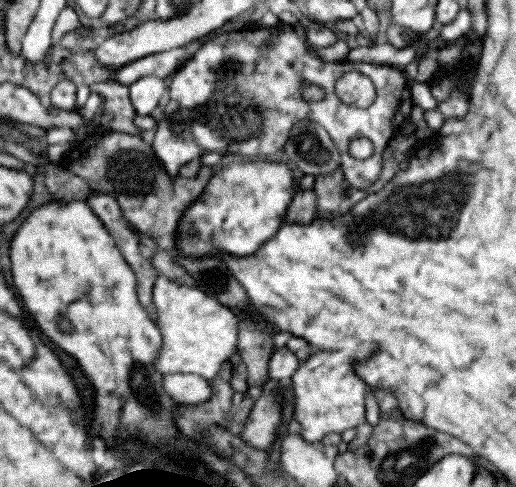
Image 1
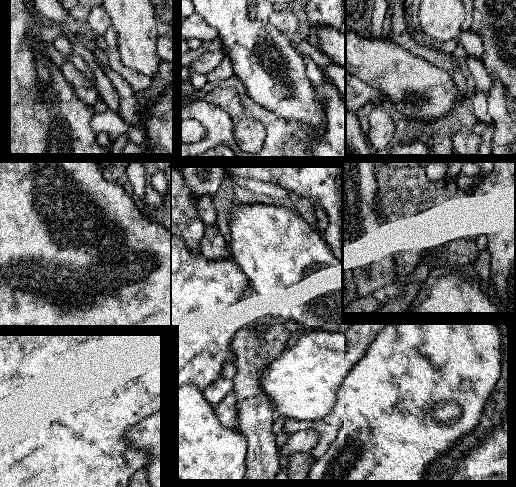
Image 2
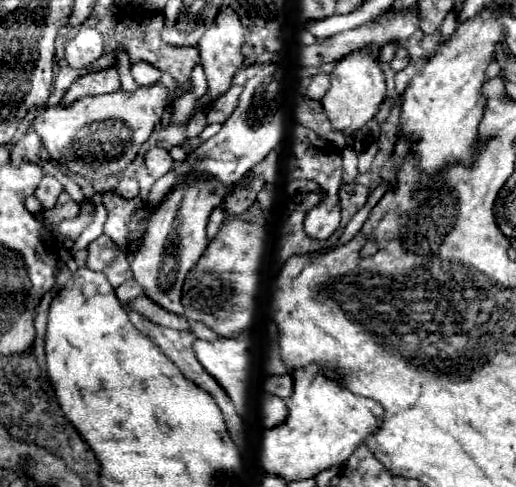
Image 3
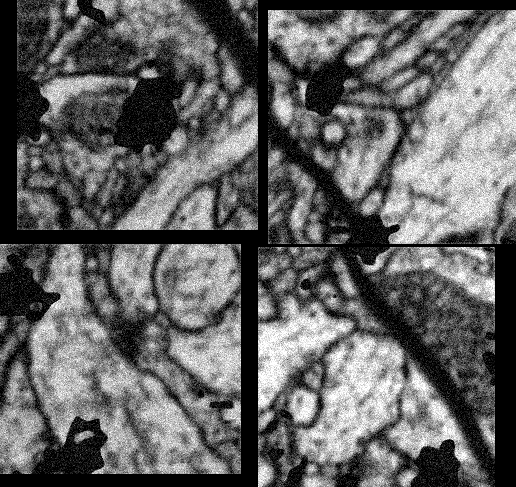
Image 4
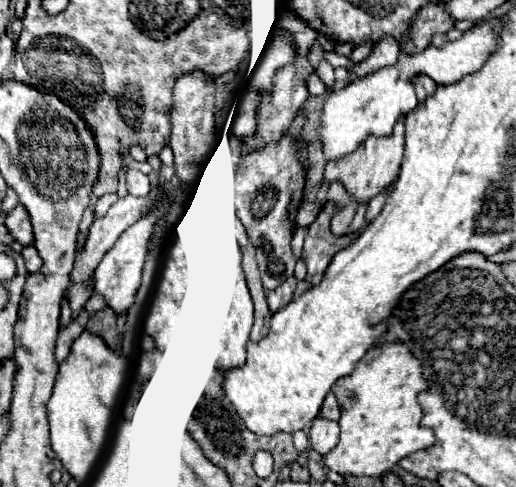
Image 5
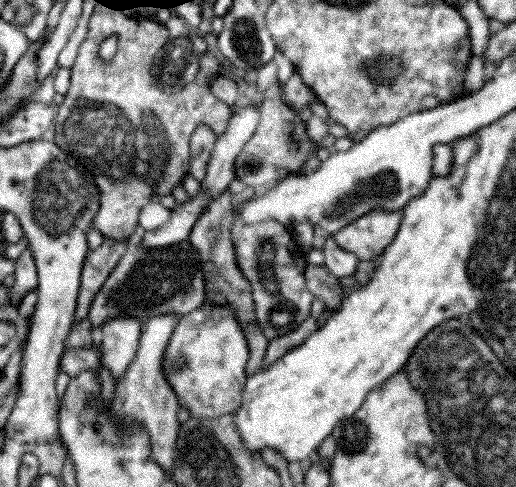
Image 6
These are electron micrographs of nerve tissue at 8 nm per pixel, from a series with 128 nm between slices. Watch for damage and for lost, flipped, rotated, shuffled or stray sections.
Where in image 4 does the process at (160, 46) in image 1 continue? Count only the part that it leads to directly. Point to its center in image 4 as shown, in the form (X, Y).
(92, 113)

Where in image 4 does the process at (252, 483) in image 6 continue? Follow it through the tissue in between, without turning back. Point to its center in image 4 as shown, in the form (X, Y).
(146, 344)

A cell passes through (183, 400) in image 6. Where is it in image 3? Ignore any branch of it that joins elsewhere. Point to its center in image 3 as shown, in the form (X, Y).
(240, 284)

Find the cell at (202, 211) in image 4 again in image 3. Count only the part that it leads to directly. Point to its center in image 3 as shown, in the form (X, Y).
(174, 239)

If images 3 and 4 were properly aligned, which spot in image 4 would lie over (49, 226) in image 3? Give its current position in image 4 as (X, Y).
(65, 182)

